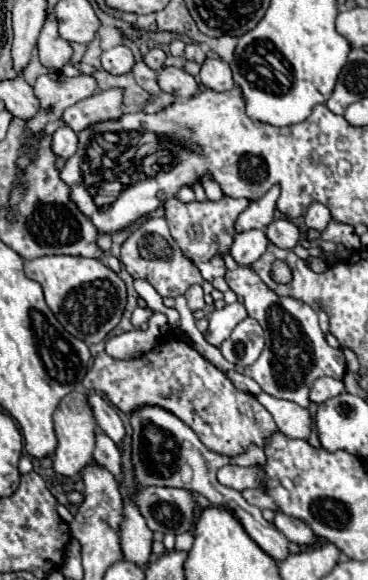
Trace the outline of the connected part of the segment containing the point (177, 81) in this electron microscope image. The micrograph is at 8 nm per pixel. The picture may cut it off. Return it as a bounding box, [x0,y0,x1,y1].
[156,68,198,98]

